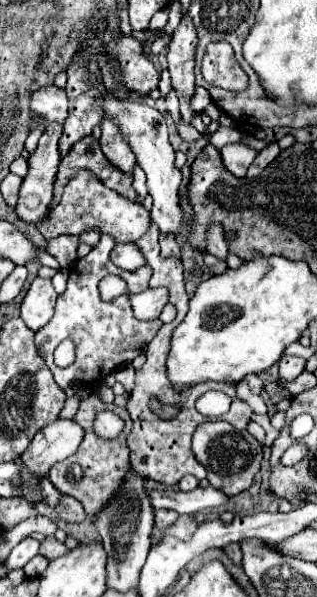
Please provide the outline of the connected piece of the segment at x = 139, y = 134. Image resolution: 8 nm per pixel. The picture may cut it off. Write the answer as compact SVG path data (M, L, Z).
M101 91L95 97L95 105L103 109L103 113L107 115L107 119L111 123L117 125L117 129L123 133L123 139L127 141L127 145L131 147L131 151L135 153L137 165L145 171L147 175L147 187L149 187L149 195L153 197L153 209L151 209L151 219L159 225L161 231L169 231L169 233L177 233L183 227L183 211L179 207L179 185L181 185L181 171L173 165L175 161L175 151L169 143L169 131L167 131L167 123L165 117L149 107L149 105L141 105L141 103L121 103L115 99L107 97L107 91Z

